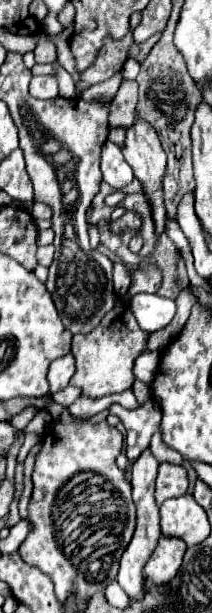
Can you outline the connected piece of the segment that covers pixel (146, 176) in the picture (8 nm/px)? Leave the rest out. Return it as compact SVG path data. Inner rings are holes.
M137 118L137 122L127 130L127 140L125 140L125 148L123 148L123 156L129 162L129 166L133 168L135 178L141 182L143 186L143 194L151 206L153 212L153 222L155 222L155 234L161 236L165 232L165 202L163 202L163 174L165 174L165 162L167 156L161 148L161 142L157 140L157 132L153 128L149 128L147 122L143 122L141 118Z

